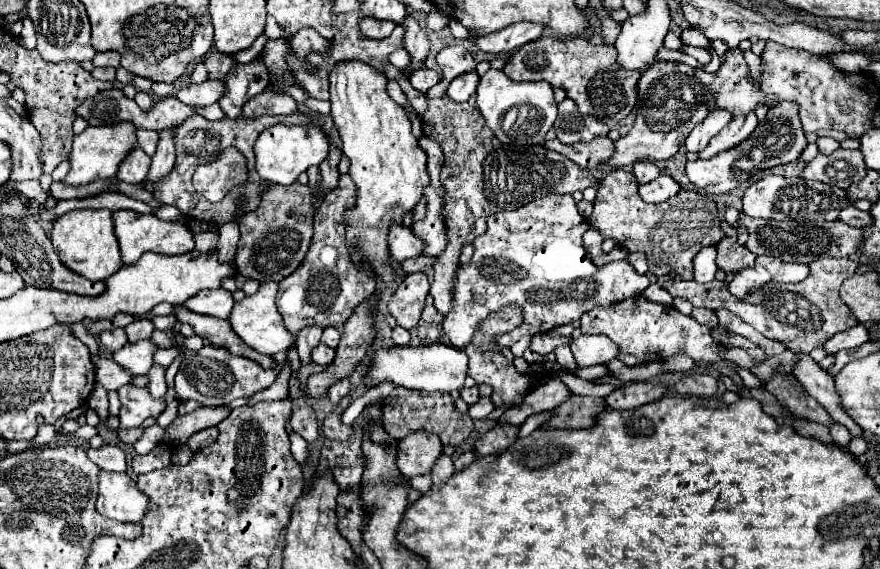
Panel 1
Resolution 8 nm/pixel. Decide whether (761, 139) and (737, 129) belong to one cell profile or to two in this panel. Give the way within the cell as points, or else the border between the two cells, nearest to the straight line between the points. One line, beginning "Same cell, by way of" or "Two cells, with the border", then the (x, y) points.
Two cells, with the border (699, 158), (712, 159), (720, 152), (738, 147), (741, 143), (744, 143), (744, 140), (748, 139), (748, 136), (752, 135), (759, 121)

